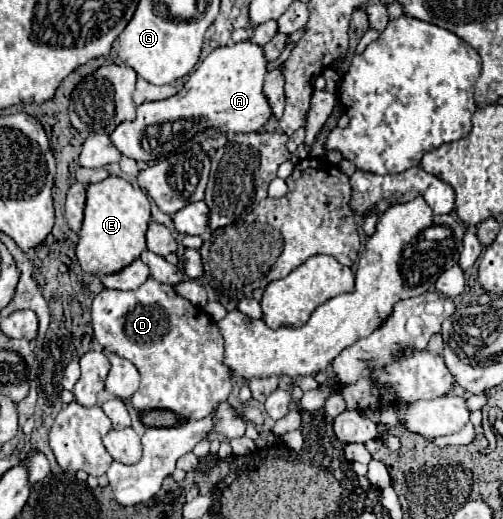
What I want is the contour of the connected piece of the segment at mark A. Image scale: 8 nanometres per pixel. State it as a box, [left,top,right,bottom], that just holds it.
[109,40,271,162]

